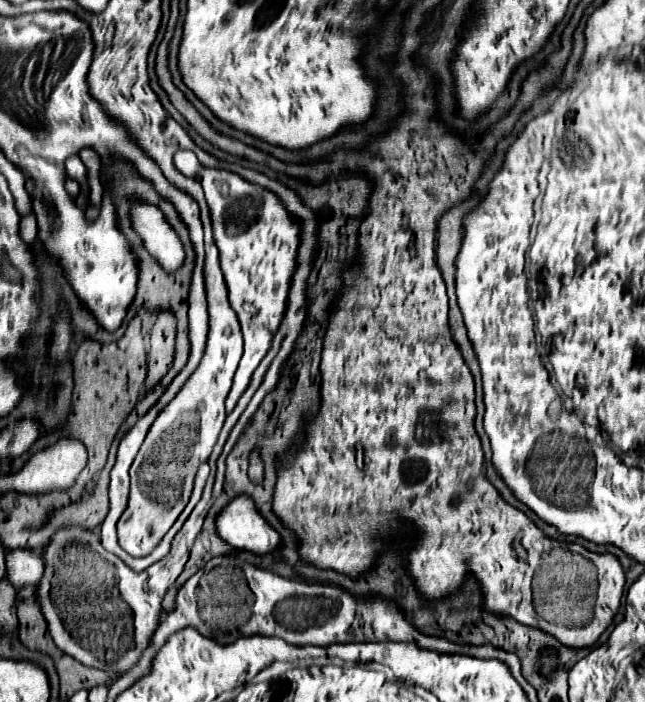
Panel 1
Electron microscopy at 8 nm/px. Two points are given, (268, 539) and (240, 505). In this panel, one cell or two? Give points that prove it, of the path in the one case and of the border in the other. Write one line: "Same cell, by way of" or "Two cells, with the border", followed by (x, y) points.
Same cell, by way of (254, 530)

